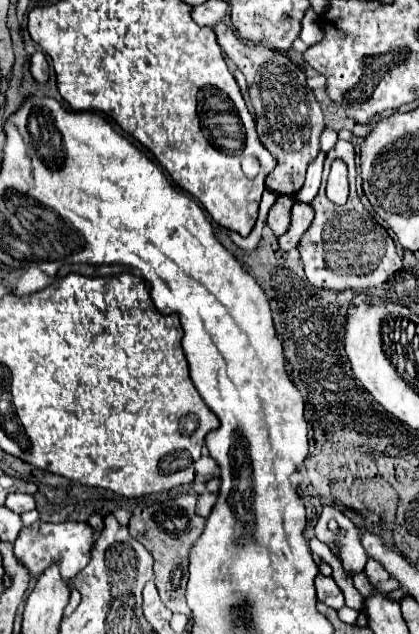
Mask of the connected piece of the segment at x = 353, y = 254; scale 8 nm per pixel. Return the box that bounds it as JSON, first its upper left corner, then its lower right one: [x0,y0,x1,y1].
[297,141,401,291]

